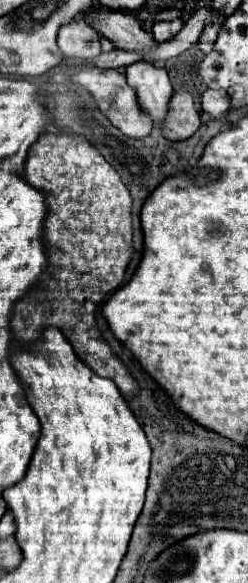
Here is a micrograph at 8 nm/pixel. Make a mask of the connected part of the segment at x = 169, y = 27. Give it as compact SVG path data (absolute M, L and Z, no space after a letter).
M179 18L173 20L173 22L157 22L153 26L153 38L155 38L155 42L163 44L163 42L171 40L181 30L181 26L183 26L183 22Z

